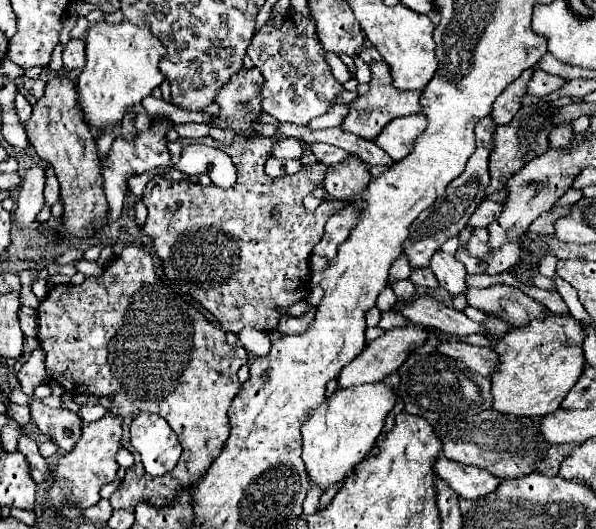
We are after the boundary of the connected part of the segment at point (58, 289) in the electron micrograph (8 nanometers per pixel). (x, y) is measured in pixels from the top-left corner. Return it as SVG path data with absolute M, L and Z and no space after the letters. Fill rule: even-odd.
M132 244L132 246L126 246L126 248L122 250L122 254L110 264L110 268L104 270L104 274L102 274L100 278L86 278L86 282L82 282L80 286L72 286L72 284L54 286L54 288L48 292L48 296L42 300L40 308L38 308L38 340L40 340L40 346L46 350L46 368L48 368L50 376L52 376L52 380L54 380L56 384L60 384L68 394L74 392L74 394L88 394L98 398L112 396L114 408L110 408L108 414L110 414L110 416L124 418L121 445L128 449L135 458L133 467L127 470L122 484L120 484L120 488L118 488L118 490L112 494L112 498L110 498L110 504L112 504L114 510L128 510L128 512L134 512L136 504L140 504L140 502L148 502L150 506L158 506L158 508L160 508L162 504L168 506L170 502L174 502L174 500L178 498L178 492L180 492L182 488L194 486L194 484L202 478L202 474L210 468L210 464L220 456L220 452L222 452L222 448L224 448L224 442L226 442L226 438L228 438L228 434L230 434L230 422L228 422L228 414L226 414L226 412L228 412L228 408L230 408L234 396L236 396L236 394L240 392L240 388L242 388L240 382L238 382L236 372L238 372L240 366L244 366L244 364L248 362L248 354L246 354L244 348L232 348L232 346L226 342L226 334L222 332L222 328L220 328L216 322L210 322L200 310L188 306L182 298L174 296L174 292L172 292L168 286L162 284L162 280L154 274L152 256L150 256L150 252L148 252L146 248L138 248L138 246L134 246L134 244ZM136 410L138 410L138 412L154 412L154 414L158 414L158 416L162 416L162 418L166 418L168 424L172 426L172 430L176 432L180 444L182 444L182 456L180 456L176 468L174 468L170 474L166 474L166 476L155 477L146 473L141 462L140 454L138 454L130 443L130 422L132 422L132 416L138 414Z

